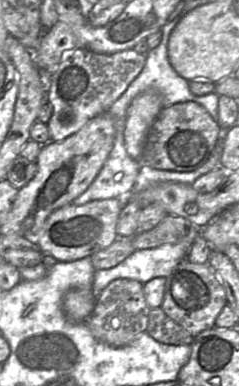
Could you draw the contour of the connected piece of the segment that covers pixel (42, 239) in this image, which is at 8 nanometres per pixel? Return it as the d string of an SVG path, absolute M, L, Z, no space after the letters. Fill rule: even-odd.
M119 199L93 200L84 205L67 204L55 210L38 232L38 246L44 254L50 254L58 262L72 262L91 257L109 247L117 238L118 217L125 201Z

